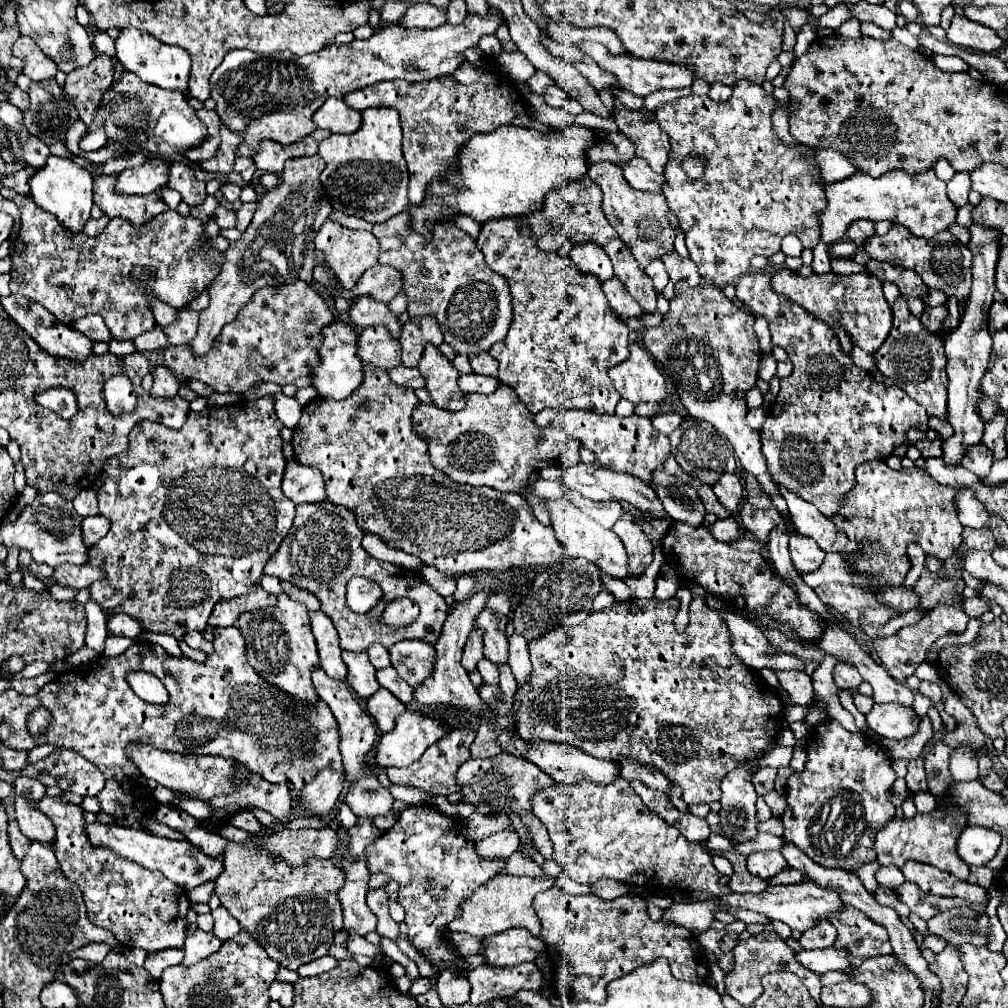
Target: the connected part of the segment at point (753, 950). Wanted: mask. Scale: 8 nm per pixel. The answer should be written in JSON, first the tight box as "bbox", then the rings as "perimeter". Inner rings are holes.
{"bbox":[724,930,822,1006],"perimeter":[[[768,930],[768,932],[762,932],[754,938],[748,938],[748,940],[740,940],[738,946],[734,948],[734,956],[736,956],[736,966],[734,970],[726,976],[724,984],[726,984],[726,994],[732,996],[734,1000],[738,1000],[740,1004],[744,1006],[752,1006],[754,1000],[764,992],[762,988],[762,978],[770,972],[792,972],[792,974],[798,974],[798,978],[804,982],[804,986],[808,988],[810,996],[820,1002],[820,988],[822,988],[822,982],[820,982],[820,974],[804,968],[802,964],[798,964],[796,960],[796,950],[790,948],[774,930]]]}

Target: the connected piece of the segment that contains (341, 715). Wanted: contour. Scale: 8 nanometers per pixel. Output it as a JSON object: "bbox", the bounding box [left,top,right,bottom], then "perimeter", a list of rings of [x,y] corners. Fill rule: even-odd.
{"bbox":[312,668,394,818],"perimeter":[[[316,668],[312,672],[312,682],[314,682],[314,688],[318,692],[318,696],[330,706],[336,722],[338,722],[338,732],[340,732],[340,754],[342,754],[342,762],[344,762],[344,772],[346,772],[346,778],[350,782],[348,786],[348,794],[344,798],[344,802],[352,808],[352,812],[356,816],[362,816],[362,818],[376,818],[376,816],[382,816],[382,814],[388,814],[392,810],[392,802],[394,798],[390,796],[388,788],[384,788],[378,778],[376,778],[376,772],[372,768],[372,764],[368,764],[368,756],[372,756],[372,750],[376,746],[376,728],[370,720],[370,716],[360,708],[360,704],[354,700],[350,688],[346,682],[340,682],[340,680],[334,680],[330,676],[324,674],[324,670]]]}

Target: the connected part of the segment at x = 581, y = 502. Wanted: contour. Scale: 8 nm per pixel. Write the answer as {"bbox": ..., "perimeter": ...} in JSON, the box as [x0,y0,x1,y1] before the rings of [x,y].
{"bbox":[568,492,622,528],"perimeter":[[[568,492],[568,496],[572,498],[572,502],[574,502],[576,508],[580,508],[582,512],[586,512],[592,520],[596,520],[598,524],[602,524],[604,528],[612,528],[616,524],[618,516],[622,514],[620,502],[600,504],[600,502],[592,502],[592,500],[580,496],[578,492]]]}

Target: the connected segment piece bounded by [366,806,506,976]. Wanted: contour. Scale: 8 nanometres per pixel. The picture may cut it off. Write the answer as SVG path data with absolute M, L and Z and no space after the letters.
M428 806L406 808L398 822L386 830L376 844L368 846L366 854L372 874L386 872L400 884L398 904L406 910L410 944L420 950L432 966L438 966L438 972L452 970L466 976L462 956L446 938L448 924L458 916L460 904L468 900L478 886L504 870L506 860L484 860L478 856L474 842L466 840L462 832L456 832L456 820Z

